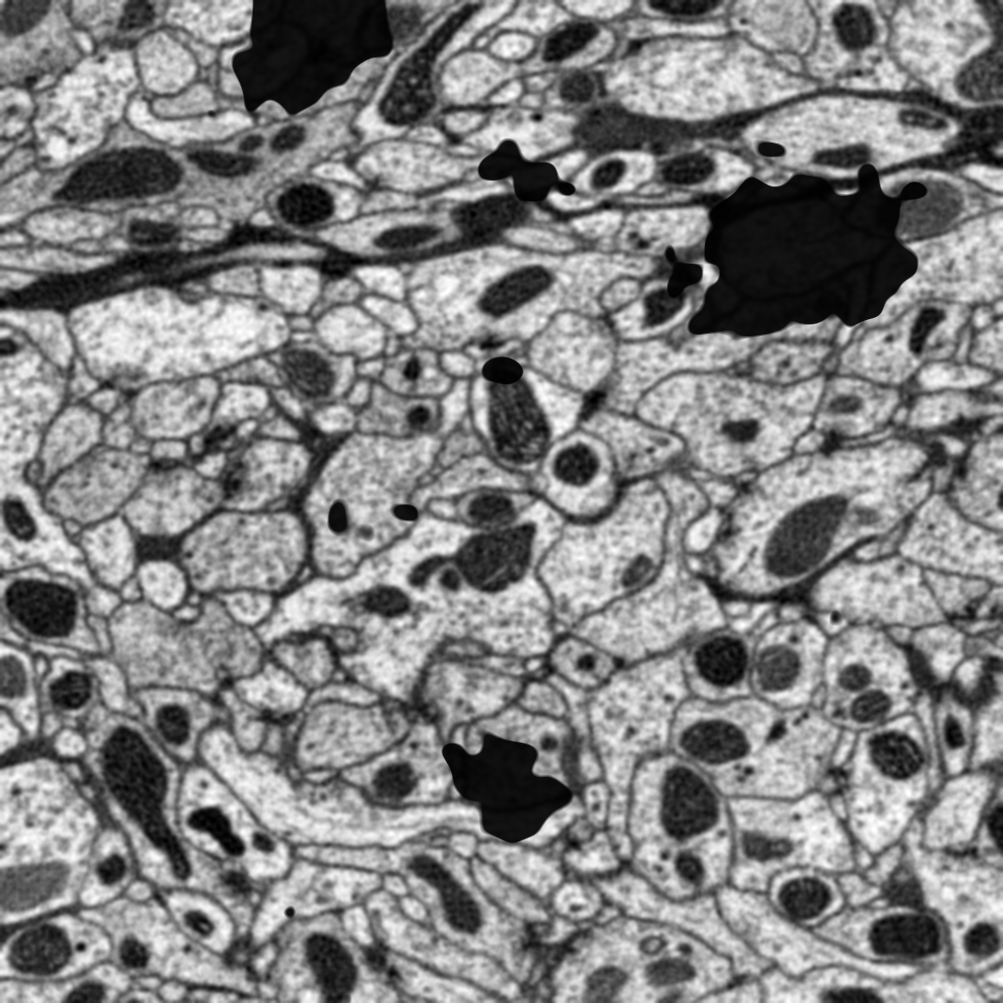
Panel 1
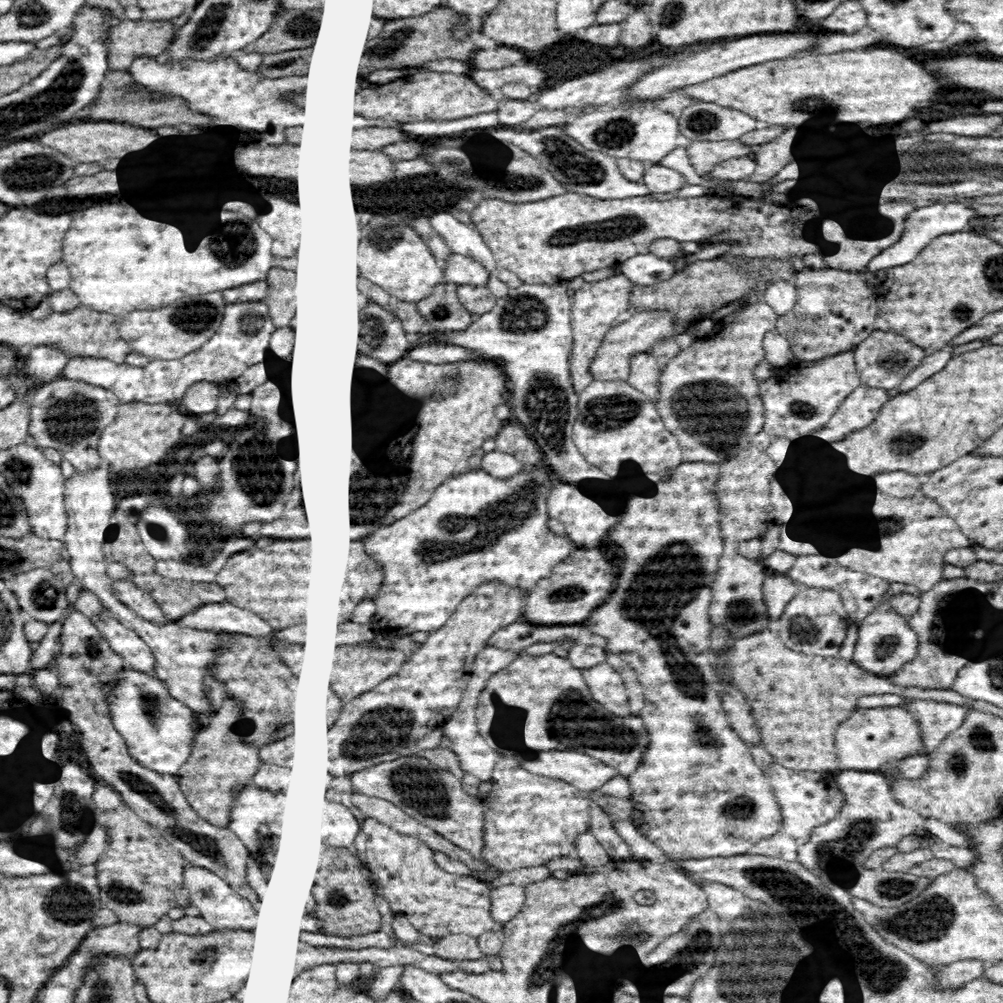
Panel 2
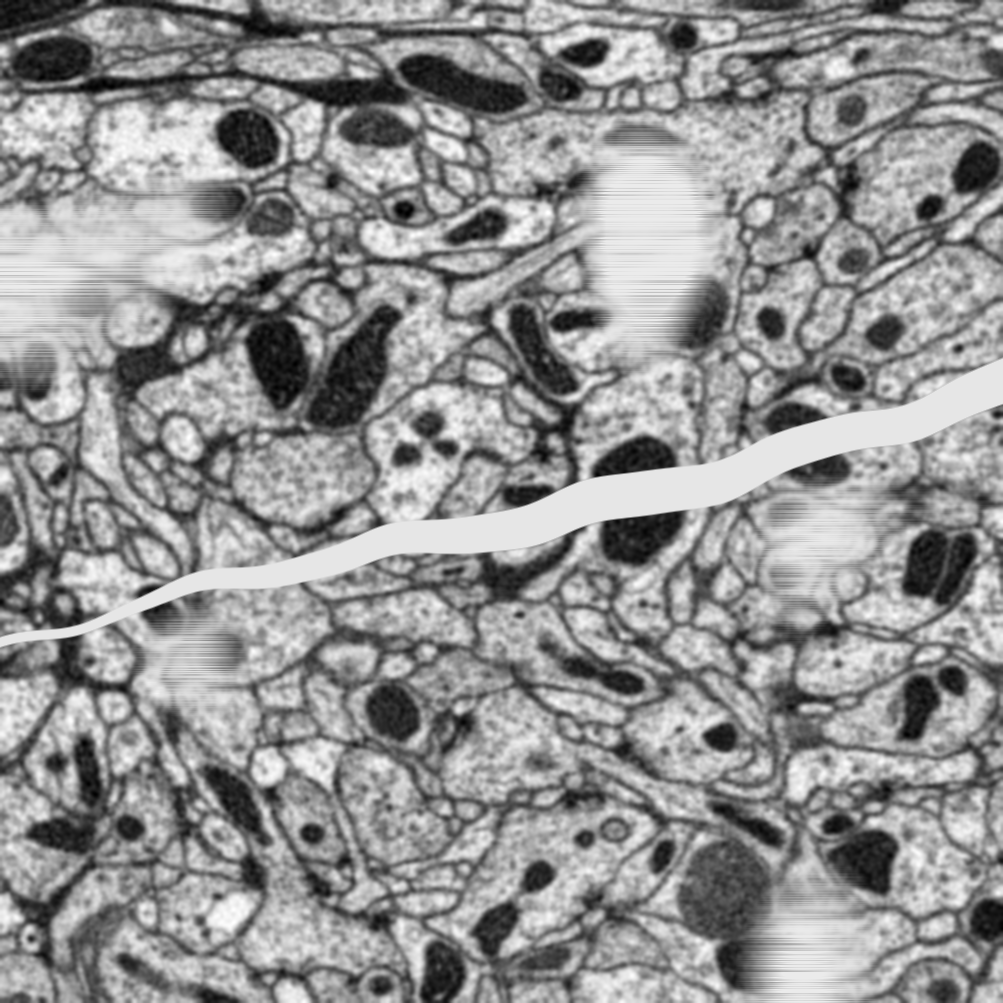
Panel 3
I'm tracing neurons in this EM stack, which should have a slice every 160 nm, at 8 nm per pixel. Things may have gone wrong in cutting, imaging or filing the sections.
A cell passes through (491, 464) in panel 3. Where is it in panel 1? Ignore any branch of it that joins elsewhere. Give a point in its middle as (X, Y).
(416, 772)

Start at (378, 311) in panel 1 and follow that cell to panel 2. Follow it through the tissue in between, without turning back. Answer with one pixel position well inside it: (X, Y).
(460, 270)

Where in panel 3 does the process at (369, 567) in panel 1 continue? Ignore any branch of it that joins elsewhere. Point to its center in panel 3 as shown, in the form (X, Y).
(420, 446)

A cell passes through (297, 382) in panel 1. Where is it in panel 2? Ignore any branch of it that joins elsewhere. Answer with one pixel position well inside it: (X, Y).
(379, 334)

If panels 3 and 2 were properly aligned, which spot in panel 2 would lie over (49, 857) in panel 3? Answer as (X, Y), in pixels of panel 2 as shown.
(46, 929)

